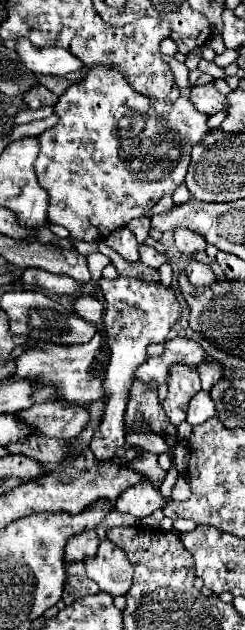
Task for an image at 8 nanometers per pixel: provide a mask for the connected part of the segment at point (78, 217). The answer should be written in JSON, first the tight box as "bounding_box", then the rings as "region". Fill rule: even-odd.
{"bounding_box":[35,65,207,241],"region":[[[85,65],[85,77],[79,81],[79,83],[73,83],[57,101],[55,105],[55,113],[59,115],[59,123],[51,129],[47,129],[45,133],[39,135],[41,139],[41,151],[39,151],[39,157],[35,161],[35,175],[39,179],[39,185],[47,191],[49,195],[49,219],[55,223],[55,225],[61,225],[65,227],[73,239],[79,239],[79,241],[103,241],[115,227],[123,227],[127,225],[131,219],[135,217],[143,217],[147,215],[153,205],[165,195],[165,193],[173,193],[175,187],[179,183],[185,181],[185,173],[187,173],[187,167],[189,167],[189,159],[191,159],[191,147],[195,143],[201,141],[201,137],[207,133],[207,115],[195,111],[195,107],[191,105],[191,101],[187,97],[179,97],[177,101],[173,103],[167,103],[167,101],[161,101],[161,99],[151,99],[151,97],[145,97],[141,93],[137,93],[129,81],[125,79],[123,73],[119,73],[117,69],[113,67],[107,67],[107,65],[91,65],[87,67]]]}

